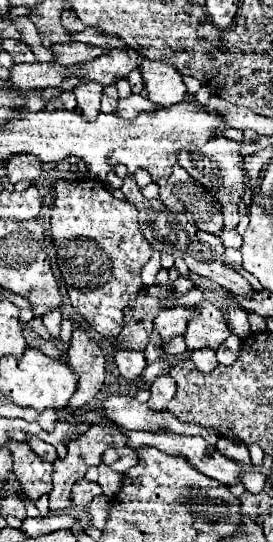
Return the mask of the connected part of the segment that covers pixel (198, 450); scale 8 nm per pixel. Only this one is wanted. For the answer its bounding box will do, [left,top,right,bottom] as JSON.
[125,432,243,484]

